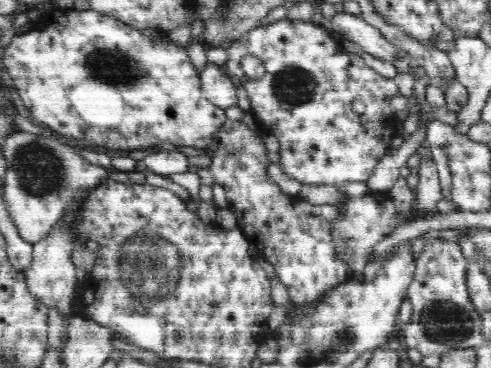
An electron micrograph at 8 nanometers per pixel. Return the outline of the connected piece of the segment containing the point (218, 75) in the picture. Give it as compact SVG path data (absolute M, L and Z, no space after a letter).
M207 62L200 73L200 86L203 98L224 111L238 105L237 89L233 81L217 65Z

